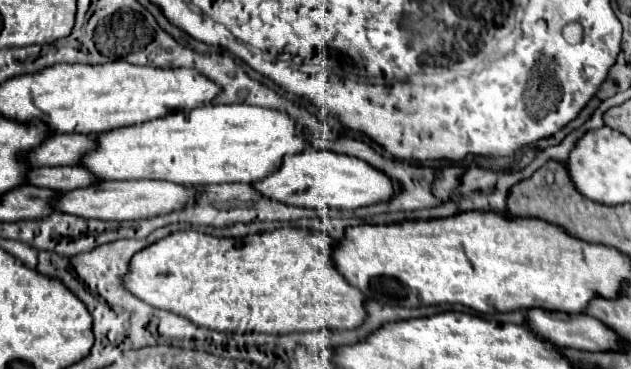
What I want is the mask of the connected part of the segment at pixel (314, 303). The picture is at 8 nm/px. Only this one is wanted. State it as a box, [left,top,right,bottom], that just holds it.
[121,228,365,334]

